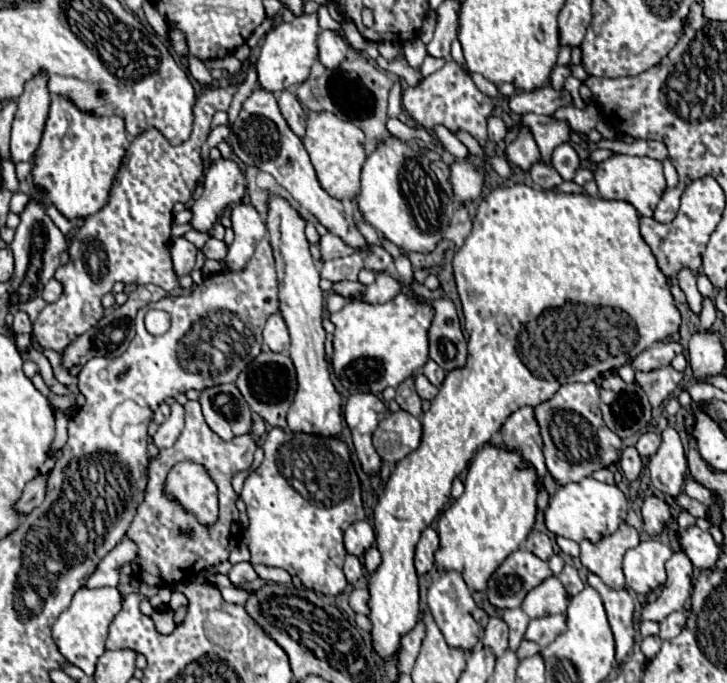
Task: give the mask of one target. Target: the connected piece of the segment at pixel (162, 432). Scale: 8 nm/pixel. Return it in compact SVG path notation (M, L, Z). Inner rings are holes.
M180 403L172 405L172 413L166 423L162 423L154 435L154 445L158 449L172 447L184 429L184 407Z

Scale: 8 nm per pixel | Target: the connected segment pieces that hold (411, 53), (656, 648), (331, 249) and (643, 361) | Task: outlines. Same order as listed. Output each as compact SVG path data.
M412 39L404 45L404 55L406 55L406 61L412 69L420 69L424 57L426 57L426 45L420 41L420 39Z
M658 635L649 636L641 643L641 651L648 660L651 660L660 651L662 641Z
M322 235L322 239L320 239L322 261L336 259L336 255L352 255L352 253L356 253L356 251L352 251L348 245L344 245L342 239L336 239L334 235Z
M658 341L652 347L648 347L646 351L642 351L640 355L636 355L632 359L632 367L636 371L652 371L652 369L660 369L670 365L670 361L682 353L682 347L676 341Z

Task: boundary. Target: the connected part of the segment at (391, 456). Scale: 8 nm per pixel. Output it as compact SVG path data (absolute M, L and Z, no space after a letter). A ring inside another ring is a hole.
M402 409L398 413L392 413L388 419L380 421L372 437L374 449L388 465L398 463L408 453L412 453L420 445L420 439L422 439L420 419Z

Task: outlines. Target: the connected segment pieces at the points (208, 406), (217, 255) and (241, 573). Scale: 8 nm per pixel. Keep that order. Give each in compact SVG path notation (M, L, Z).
M216 385L204 389L200 405L208 427L222 439L252 433L252 411L236 385Z
M210 237L210 239L206 241L206 245L202 247L202 251L204 251L204 255L206 255L208 259L222 261L222 259L224 259L224 255L226 255L226 251L228 251L228 247L224 245L224 241L218 241L218 239Z
M236 563L232 567L232 571L228 573L228 577L230 577L230 581L234 585L242 585L242 583L248 583L248 581L258 579L258 573L254 571L254 567L250 563Z

